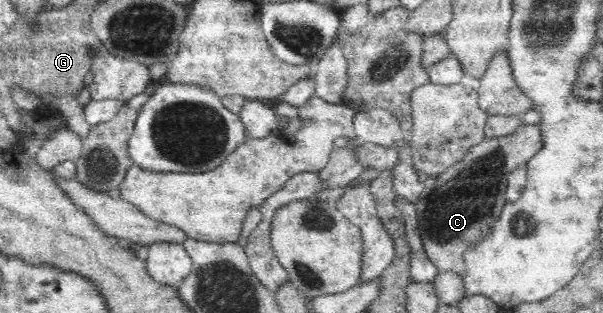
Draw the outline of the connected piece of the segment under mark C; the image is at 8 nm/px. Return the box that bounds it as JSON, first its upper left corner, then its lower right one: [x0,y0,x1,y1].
[417,125,544,277]

